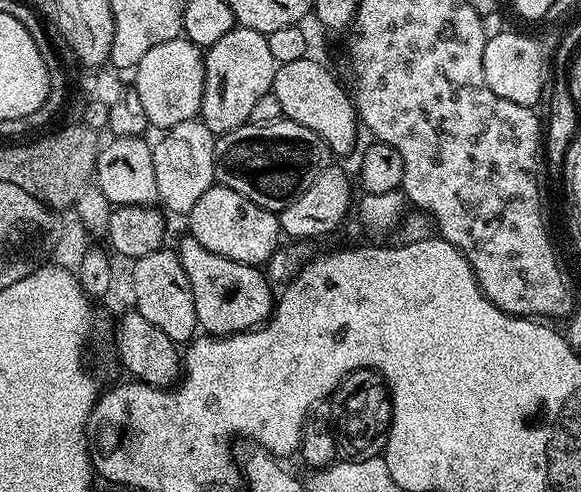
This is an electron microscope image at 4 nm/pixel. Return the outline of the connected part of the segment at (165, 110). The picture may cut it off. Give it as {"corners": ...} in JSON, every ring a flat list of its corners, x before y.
{"corners":[[183,36,153,46,138,61,133,69,133,91,141,98,141,107,145,109,145,118,152,129,168,130,199,116,205,86,204,62,202,49]]}

